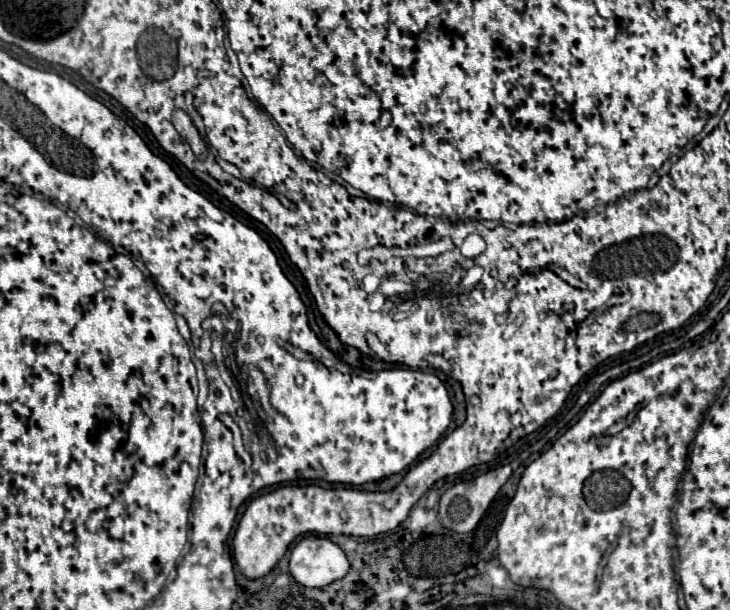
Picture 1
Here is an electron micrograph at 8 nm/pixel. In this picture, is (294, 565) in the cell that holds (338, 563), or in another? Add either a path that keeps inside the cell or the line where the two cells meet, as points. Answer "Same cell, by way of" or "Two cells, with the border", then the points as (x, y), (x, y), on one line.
Same cell, by way of (298, 555)

